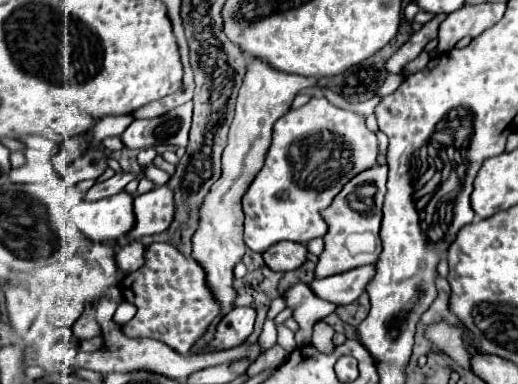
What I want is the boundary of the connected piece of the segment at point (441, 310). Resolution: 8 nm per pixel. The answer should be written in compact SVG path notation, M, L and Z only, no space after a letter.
M439 278L437 280L437 290L439 290L439 296L437 300L431 304L431 308L423 314L421 322L423 324L437 324L437 322L447 322L447 324L453 324L453 326L461 326L461 322L455 318L455 314L451 314L449 310L449 294L451 294L451 288L449 288L449 282L445 278Z

